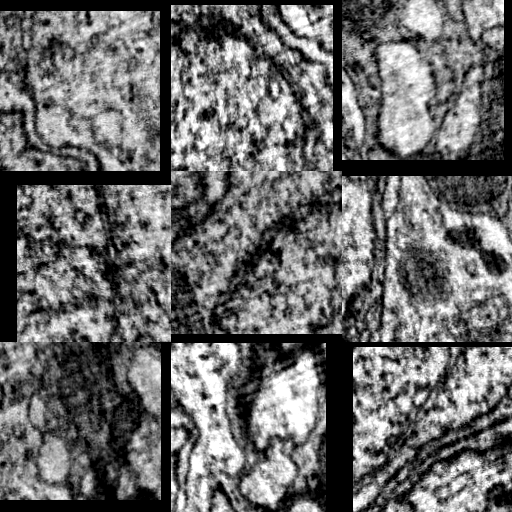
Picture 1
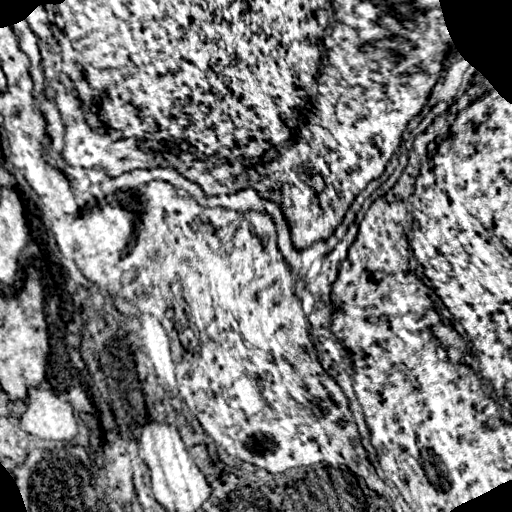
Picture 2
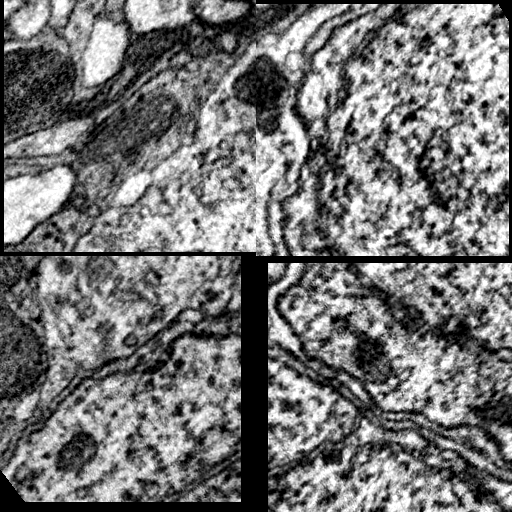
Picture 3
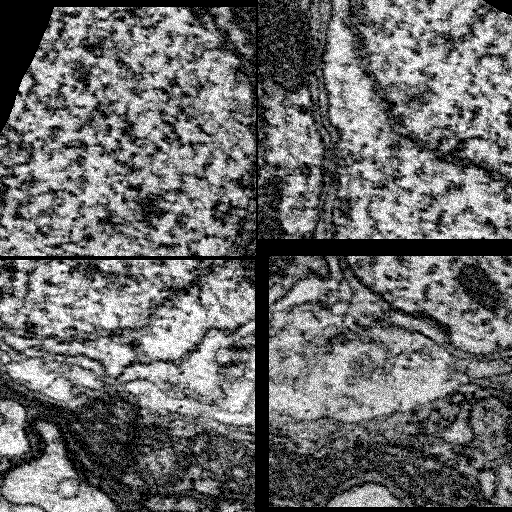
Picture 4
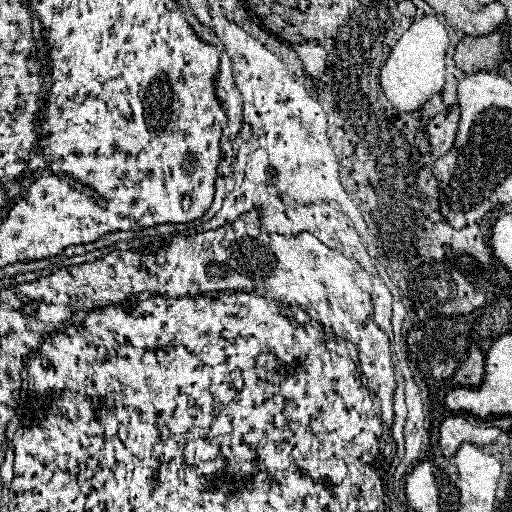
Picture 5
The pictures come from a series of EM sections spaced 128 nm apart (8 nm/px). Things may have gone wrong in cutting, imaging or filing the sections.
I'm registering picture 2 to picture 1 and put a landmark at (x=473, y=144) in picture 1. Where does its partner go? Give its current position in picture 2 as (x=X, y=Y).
(x=102, y=458)

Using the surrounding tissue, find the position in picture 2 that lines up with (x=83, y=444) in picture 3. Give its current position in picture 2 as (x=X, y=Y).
(x=417, y=445)

